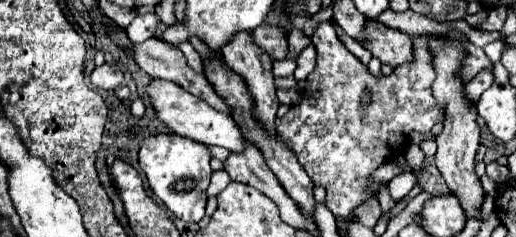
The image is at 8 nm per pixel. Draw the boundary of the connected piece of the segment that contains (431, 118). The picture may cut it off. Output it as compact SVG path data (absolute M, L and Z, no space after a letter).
M320 22L316 26L312 34L312 44L316 46L318 58L314 72L308 76L308 88L302 92L300 104L292 106L282 118L276 118L276 128L278 136L296 154L300 166L306 170L310 180L326 188L326 206L332 210L332 214L336 218L352 220L352 210L356 208L356 204L360 204L360 198L364 198L364 194L368 198L378 194L382 186L382 184L368 184L370 172L380 164L404 154L410 132L428 134L434 124L442 122L442 108L438 108L430 90L434 82L430 52L426 40L416 38L414 62L394 68L390 76L374 78L368 72L368 68L344 48L330 22Z

